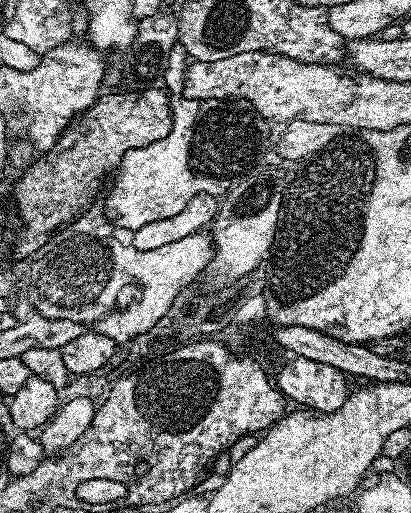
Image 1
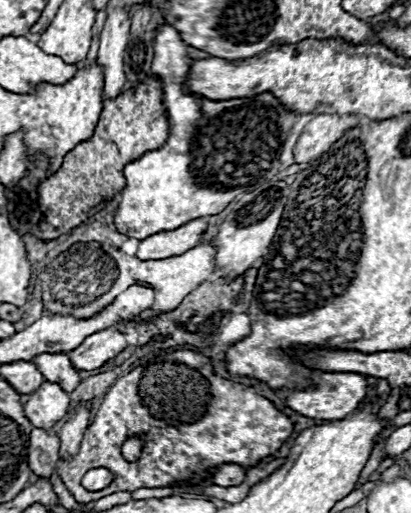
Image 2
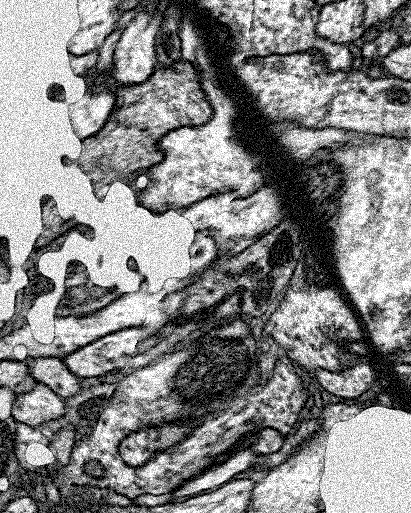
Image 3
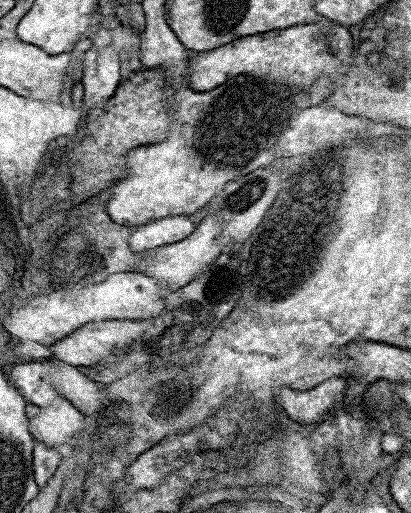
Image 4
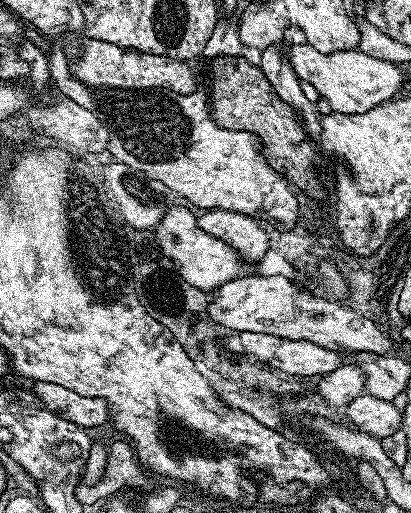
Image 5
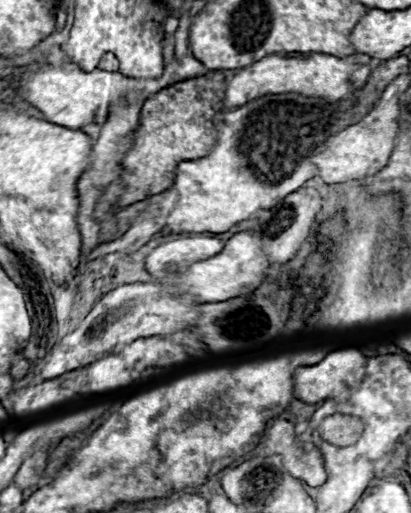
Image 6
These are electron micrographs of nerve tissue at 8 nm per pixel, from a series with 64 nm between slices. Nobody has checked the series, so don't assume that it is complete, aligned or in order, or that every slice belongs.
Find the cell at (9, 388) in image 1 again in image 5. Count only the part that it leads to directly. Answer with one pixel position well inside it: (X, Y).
(386, 376)

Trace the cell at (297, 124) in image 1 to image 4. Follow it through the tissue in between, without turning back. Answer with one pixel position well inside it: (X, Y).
(313, 131)

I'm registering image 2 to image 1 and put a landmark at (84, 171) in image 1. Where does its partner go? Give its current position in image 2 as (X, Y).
(92, 176)

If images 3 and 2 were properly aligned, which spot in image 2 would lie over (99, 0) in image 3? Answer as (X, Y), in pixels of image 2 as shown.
(82, 15)

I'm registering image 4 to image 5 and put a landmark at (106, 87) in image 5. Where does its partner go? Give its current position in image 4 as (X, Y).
(295, 74)

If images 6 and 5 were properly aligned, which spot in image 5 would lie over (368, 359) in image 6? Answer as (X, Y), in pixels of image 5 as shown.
(28, 391)

